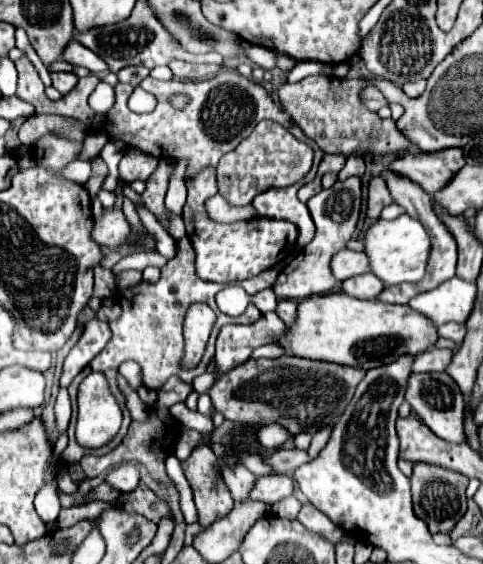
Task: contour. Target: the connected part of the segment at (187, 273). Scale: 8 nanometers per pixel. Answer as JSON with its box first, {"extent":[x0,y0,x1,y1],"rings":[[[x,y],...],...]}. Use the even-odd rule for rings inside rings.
{"extent":[61,236,261,464],"rings":[[[185,236],[183,240],[179,240],[179,252],[173,260],[167,262],[167,266],[161,270],[161,280],[157,284],[149,284],[149,282],[139,282],[133,290],[135,290],[135,296],[131,298],[130,306],[122,306],[122,312],[119,316],[119,320],[111,322],[111,330],[113,330],[113,336],[109,340],[109,344],[89,362],[89,366],[85,366],[73,380],[73,384],[69,386],[69,396],[71,396],[71,402],[73,402],[73,416],[71,416],[71,422],[69,422],[69,444],[67,448],[63,450],[61,454],[61,460],[65,464],[73,464],[73,462],[79,462],[83,456],[87,454],[95,454],[95,456],[103,456],[105,452],[111,452],[111,448],[117,448],[119,442],[123,440],[127,428],[129,428],[129,412],[127,412],[127,406],[125,406],[125,398],[123,394],[119,392],[117,388],[117,380],[115,380],[115,374],[117,374],[117,368],[121,362],[125,360],[135,360],[139,362],[141,370],[143,370],[143,382],[147,388],[151,390],[157,390],[161,384],[165,384],[171,376],[179,376],[183,382],[193,382],[193,378],[197,378],[199,374],[205,372],[207,368],[207,362],[213,358],[215,350],[215,338],[219,334],[219,330],[225,326],[225,324],[253,324],[255,320],[259,320],[261,312],[257,310],[255,304],[249,304],[247,310],[237,316],[237,318],[231,318],[223,312],[219,312],[217,304],[215,304],[215,294],[221,290],[223,286],[221,284],[213,284],[213,282],[205,282],[201,278],[197,278],[195,274],[195,252],[193,252],[193,246],[191,246],[191,240]],[[195,302],[203,302],[207,306],[211,306],[217,314],[217,322],[215,322],[215,328],[209,336],[209,342],[207,342],[207,348],[205,348],[205,354],[201,358],[201,362],[191,370],[189,374],[189,368],[183,370],[181,368],[181,360],[183,360],[183,348],[185,348],[185,340],[183,340],[183,318],[185,318],[185,312],[191,304]],[[91,372],[103,372],[103,376],[107,376],[107,382],[109,382],[109,388],[111,388],[111,394],[117,398],[119,406],[121,406],[121,412],[123,412],[123,424],[121,424],[121,430],[119,434],[115,436],[113,442],[109,442],[107,446],[103,448],[83,448],[77,444],[75,440],[75,420],[77,420],[77,388],[79,384],[83,382],[83,378]]]}

